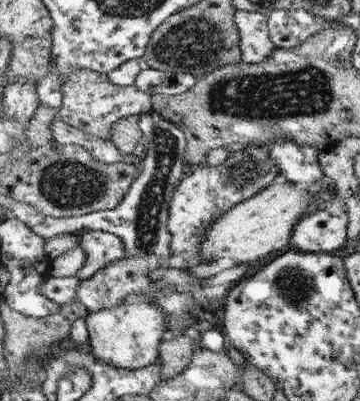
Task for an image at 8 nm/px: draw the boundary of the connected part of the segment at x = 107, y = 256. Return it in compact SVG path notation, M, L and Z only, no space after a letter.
M86 231L81 235L80 243L88 255L85 267L79 271L82 279L91 279L98 271L105 269L110 263L122 260L127 255L123 238L116 233L106 231Z

